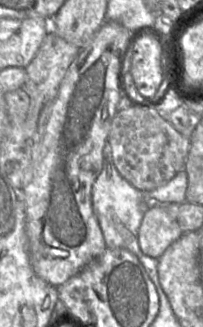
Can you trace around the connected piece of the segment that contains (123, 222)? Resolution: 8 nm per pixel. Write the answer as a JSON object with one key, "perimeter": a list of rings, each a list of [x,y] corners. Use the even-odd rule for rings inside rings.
{"perimeter":[[[107,140],[103,148],[103,168],[92,187],[92,207],[99,222],[107,248],[125,248],[137,254],[139,227],[150,201],[145,193],[136,189],[116,169],[112,149]]]}

